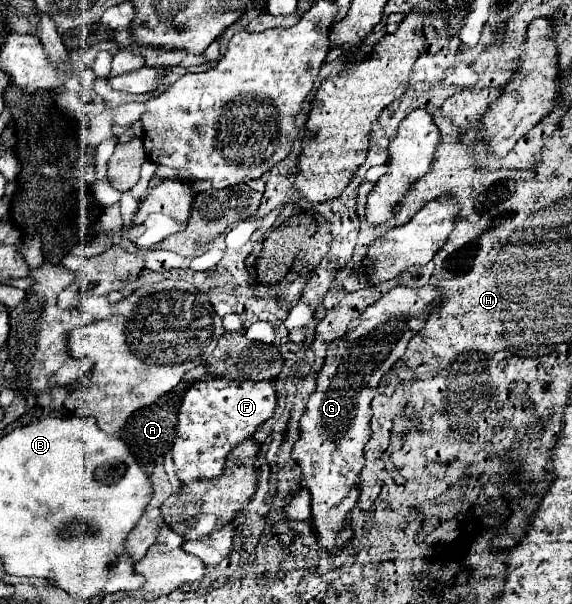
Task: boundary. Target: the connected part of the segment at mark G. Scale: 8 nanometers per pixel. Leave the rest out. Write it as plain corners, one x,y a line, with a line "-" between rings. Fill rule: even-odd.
399,285
399,287
391,289
389,293
385,293
379,301
369,305
361,317
357,317
355,321
349,323
347,335
333,341
327,349
323,369
319,371
319,377
317,377
317,389
311,393
307,411
299,421
301,439
295,443
293,459
299,463
299,467
303,471
301,487
307,489
311,495
311,517
313,517
311,521
313,521
313,529
317,533
317,541
323,549
327,549
327,553
331,557
341,553
347,547
347,541
353,539
353,527
349,525
347,517
359,499
359,489
355,485
359,483
359,475
361,475
363,463
365,463
363,447
371,439
369,421
371,421
373,413
371,413
369,405
375,397
377,385
379,385
381,377
391,371
391,367
397,363
397,359
403,357
409,339
423,329
433,305
439,303
439,295
441,295
439,289
431,287
431,285
419,287
419,289
409,289
409,287

